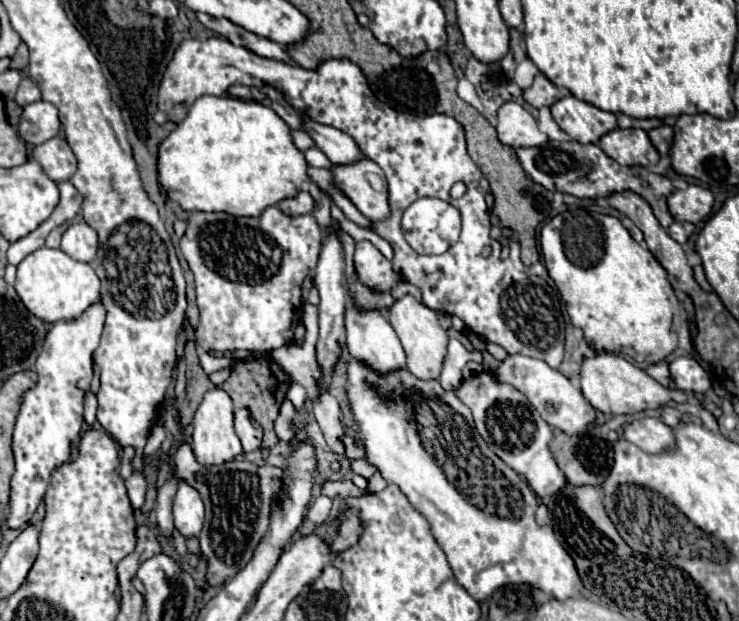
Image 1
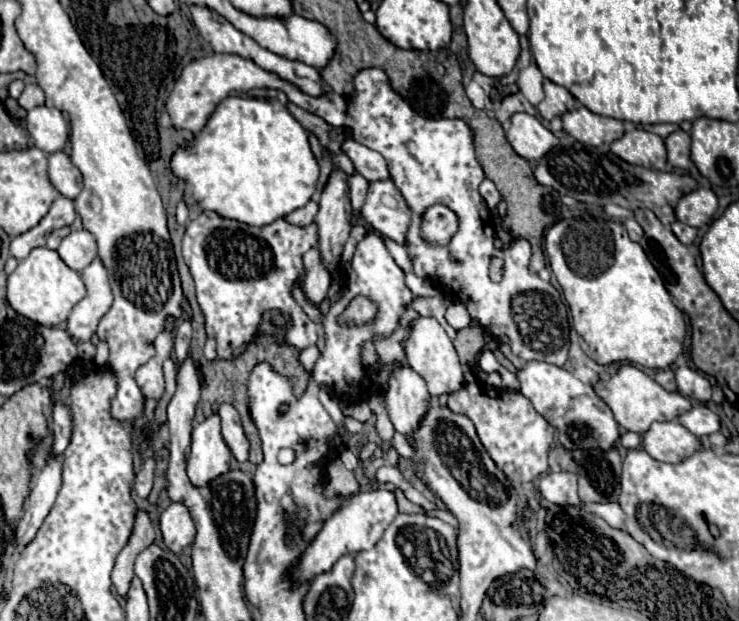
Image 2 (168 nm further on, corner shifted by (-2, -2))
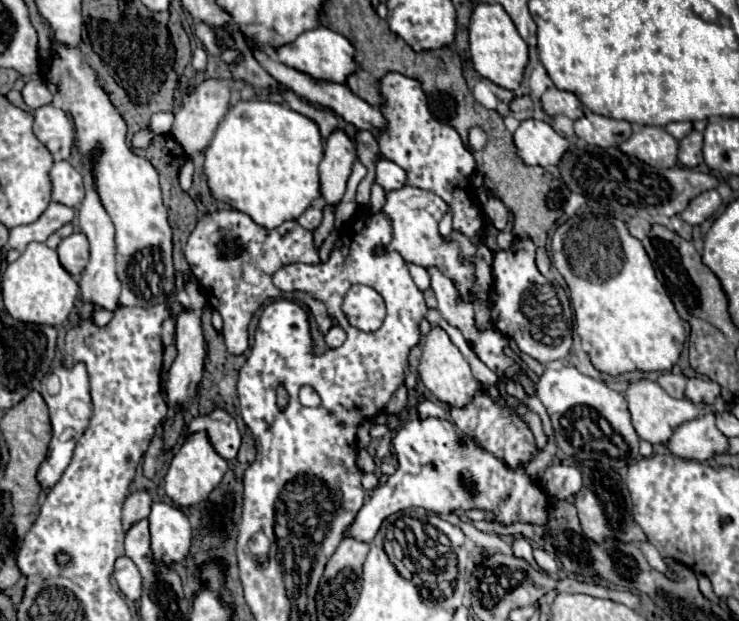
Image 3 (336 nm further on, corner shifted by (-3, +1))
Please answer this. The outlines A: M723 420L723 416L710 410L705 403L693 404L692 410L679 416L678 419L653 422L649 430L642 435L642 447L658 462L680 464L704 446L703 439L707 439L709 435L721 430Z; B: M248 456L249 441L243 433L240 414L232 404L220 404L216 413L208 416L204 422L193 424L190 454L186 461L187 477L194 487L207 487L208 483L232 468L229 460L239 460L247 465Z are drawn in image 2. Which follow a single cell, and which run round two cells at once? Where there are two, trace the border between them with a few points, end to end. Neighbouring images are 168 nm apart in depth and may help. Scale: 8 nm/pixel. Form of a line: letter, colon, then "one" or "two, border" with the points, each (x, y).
A: two, border (678, 419), (679, 422), (693, 433), (703, 438)
B: two, border (215, 413), (220, 420), (222, 440), (233, 459)

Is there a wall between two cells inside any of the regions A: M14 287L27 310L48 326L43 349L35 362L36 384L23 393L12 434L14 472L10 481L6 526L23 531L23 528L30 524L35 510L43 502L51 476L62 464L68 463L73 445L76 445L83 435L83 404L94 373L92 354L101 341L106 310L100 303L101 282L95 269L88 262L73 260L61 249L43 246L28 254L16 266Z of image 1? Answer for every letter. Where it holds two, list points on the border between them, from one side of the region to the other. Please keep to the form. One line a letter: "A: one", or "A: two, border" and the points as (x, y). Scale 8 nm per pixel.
A: two, border (99, 303), (95, 302), (76, 320), (54, 321), (48, 326)

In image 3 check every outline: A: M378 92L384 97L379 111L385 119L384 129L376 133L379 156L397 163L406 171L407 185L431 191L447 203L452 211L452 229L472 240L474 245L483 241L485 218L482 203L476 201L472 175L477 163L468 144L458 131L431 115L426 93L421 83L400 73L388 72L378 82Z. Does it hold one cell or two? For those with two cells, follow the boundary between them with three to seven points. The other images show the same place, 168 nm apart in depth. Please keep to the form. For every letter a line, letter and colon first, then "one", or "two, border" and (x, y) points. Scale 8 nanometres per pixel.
A: one

